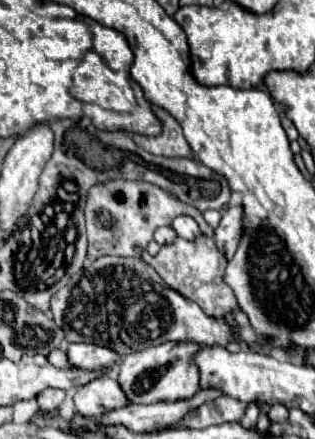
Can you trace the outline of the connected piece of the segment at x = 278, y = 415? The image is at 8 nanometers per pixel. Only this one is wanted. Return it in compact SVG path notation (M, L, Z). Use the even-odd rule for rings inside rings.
M276 403L276 405L272 405L270 407L270 411L268 411L268 417L270 417L270 421L272 423L284 423L286 419L288 419L288 409L284 407L284 405L280 405L280 403Z

